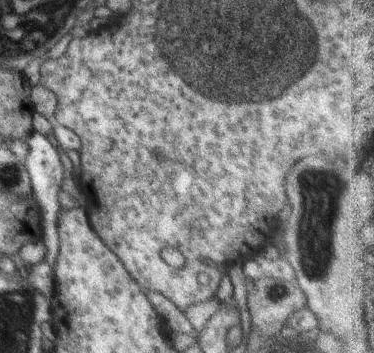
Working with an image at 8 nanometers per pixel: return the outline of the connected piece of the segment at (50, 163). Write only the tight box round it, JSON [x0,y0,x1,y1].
[22,131,64,272]

